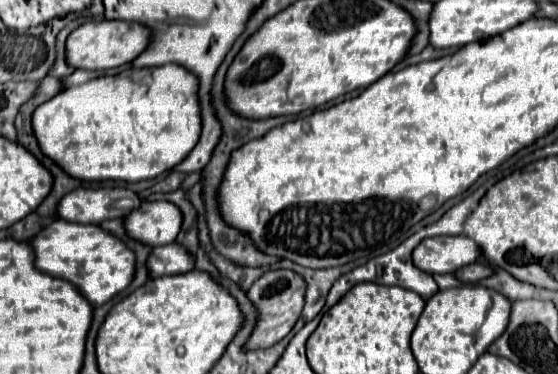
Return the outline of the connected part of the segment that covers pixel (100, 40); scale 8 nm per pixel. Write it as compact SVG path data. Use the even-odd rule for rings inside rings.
M102 20L102 22L86 22L76 28L66 42L66 60L74 68L84 70L108 70L134 62L148 46L150 46L150 28L144 28L138 22L124 20Z

